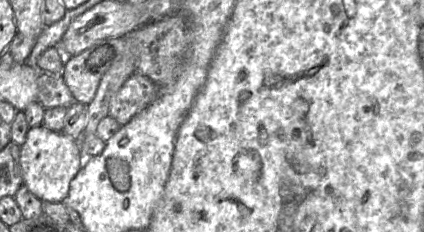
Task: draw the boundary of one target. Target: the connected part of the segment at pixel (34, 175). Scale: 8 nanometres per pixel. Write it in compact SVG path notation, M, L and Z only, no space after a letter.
M43 124L30 128L25 143L20 147L20 166L23 184L41 201L63 202L69 185L84 162L79 142L63 132L55 132Z

